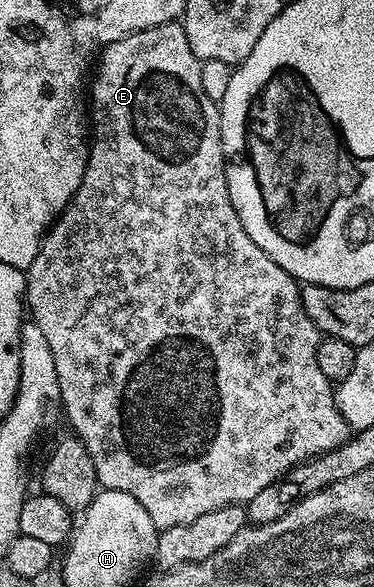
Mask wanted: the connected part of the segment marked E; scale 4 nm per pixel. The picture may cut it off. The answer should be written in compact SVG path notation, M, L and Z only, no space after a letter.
M182 22L162 23L149 29L141 29L129 37L121 37L121 41L113 41L108 47L103 48L97 59L97 66L93 71L93 78L89 83L89 123L93 128L94 139L89 147L87 168L85 177L77 189L77 193L69 201L69 205L58 219L51 224L46 235L43 236L43 244L39 246L37 257L31 267L26 268L27 293L26 306L33 314L33 321L41 333L45 333L45 341L49 341L49 353L53 353L53 365L57 365L57 381L59 382L58 402L63 403L67 410L67 419L71 422L74 434L89 449L89 457L93 457L93 469L97 469L97 481L104 491L120 491L129 493L129 497L137 497L145 508L145 513L153 517L153 525L157 528L172 527L173 525L185 525L189 521L197 521L205 513L213 513L213 509L246 505L261 489L269 489L271 483L278 483L294 467L306 463L315 455L322 455L324 451L332 451L352 438L352 428L348 427L345 417L340 413L339 406L335 404L335 387L331 379L321 373L321 365L317 363L317 349L321 333L317 325L309 319L309 313L305 313L305 305L299 296L301 287L297 280L277 261L273 261L266 253L255 244L253 237L245 233L245 225L241 225L241 217L237 217L237 209L233 209L233 201L229 197L229 185L227 184L227 172L223 157L223 142L221 141L221 125L219 124L219 104L214 103L205 94L205 88L201 86L201 61L189 49L189 37L185 37L185 29Z

